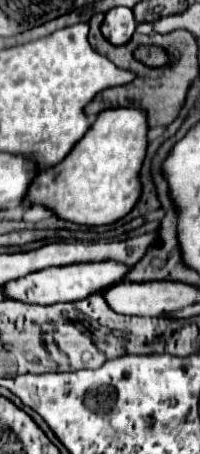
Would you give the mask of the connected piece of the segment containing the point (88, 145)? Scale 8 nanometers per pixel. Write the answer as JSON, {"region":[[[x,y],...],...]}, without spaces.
{"region":[[[112,108],[98,114],[88,136],[56,166],[36,176],[28,200],[52,208],[60,218],[100,226],[126,216],[142,196],[140,170],[148,148],[148,116],[142,108]]]}

